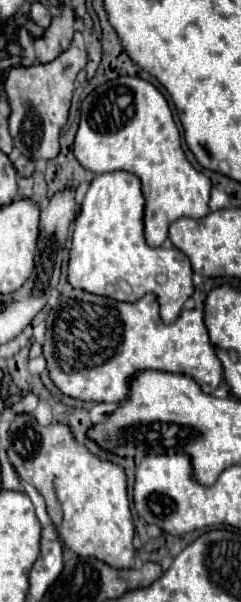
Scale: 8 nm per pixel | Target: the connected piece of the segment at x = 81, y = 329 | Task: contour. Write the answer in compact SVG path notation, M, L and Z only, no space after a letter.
M65 286L61 290L61 300L57 302L57 306L53 308L53 314L51 314L51 324L47 322L47 338L45 338L45 344L43 344L43 356L47 358L47 366L49 366L49 372L51 372L51 378L53 382L59 386L59 390L71 398L77 398L77 400L85 400L85 402L123 402L127 400L129 396L129 382L131 382L131 376L135 376L137 372L143 372L143 370L161 370L161 372L175 372L175 374L187 374L191 378L197 380L197 384L203 388L203 392L211 394L221 382L223 382L223 368L221 368L221 362L215 354L215 348L211 346L209 342L209 334L207 334L207 328L205 328L205 322L203 322L203 310L183 310L183 314L179 316L179 320L175 320L173 324L163 324L161 318L159 318L159 302L157 302L157 296L155 294L147 294L143 296L141 300L129 304L129 302L117 302L113 298L107 298L107 296L97 296L97 294L91 294L91 292L85 292L85 290L77 290L77 288L71 288L71 286Z

